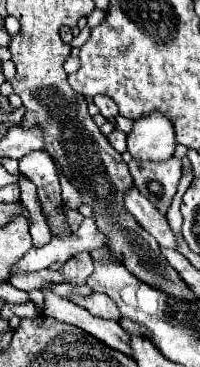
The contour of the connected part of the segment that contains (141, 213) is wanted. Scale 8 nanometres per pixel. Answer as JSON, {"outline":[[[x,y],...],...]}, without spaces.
{"outline":[[[130,187],[130,191],[126,191],[124,203],[130,215],[136,217],[136,221],[158,241],[160,247],[176,249],[176,237],[170,231],[166,215],[162,215],[136,187]]]}

